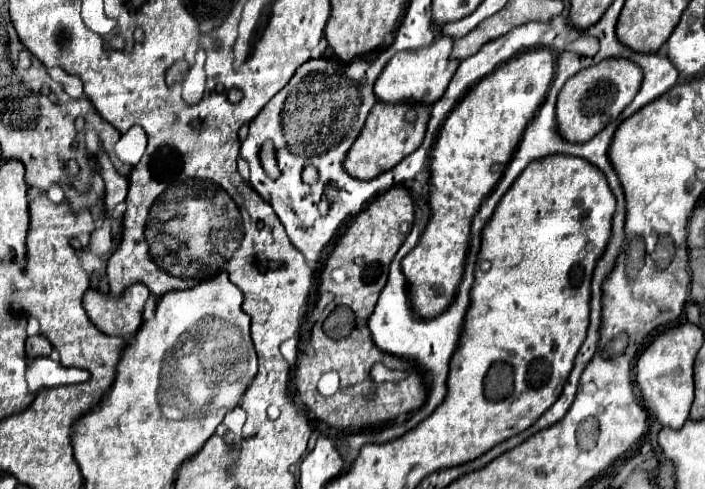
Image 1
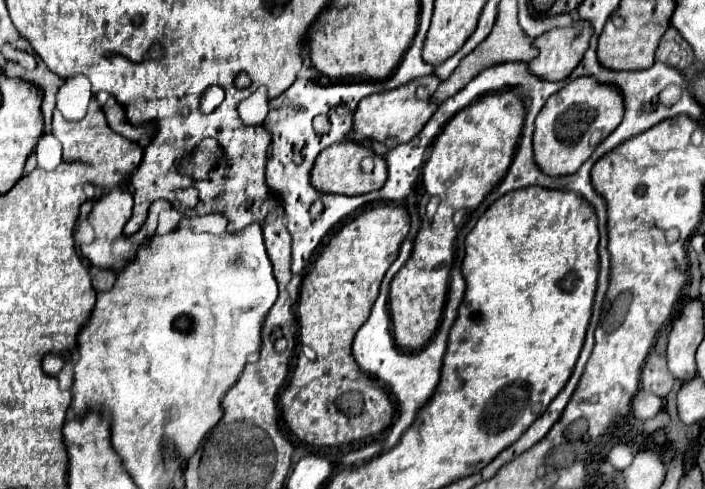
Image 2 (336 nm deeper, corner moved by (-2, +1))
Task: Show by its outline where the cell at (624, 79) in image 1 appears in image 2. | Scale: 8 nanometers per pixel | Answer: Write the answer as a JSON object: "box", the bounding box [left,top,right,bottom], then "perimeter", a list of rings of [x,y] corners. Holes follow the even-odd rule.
{"box":[533,76,623,176],"perimeter":[[[591,76],[571,80],[547,100],[535,118],[533,150],[537,168],[543,168],[543,174],[547,176],[575,174],[595,150],[595,136],[599,134],[599,142],[603,142],[619,126],[619,120],[623,120],[623,108],[623,98],[615,88],[603,88],[603,84],[595,84]]]}

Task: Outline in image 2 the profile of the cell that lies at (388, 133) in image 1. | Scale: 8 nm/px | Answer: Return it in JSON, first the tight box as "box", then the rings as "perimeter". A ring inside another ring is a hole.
{"box":[311,140,387,196],"perimeter":[[[349,140],[337,142],[337,144],[325,148],[317,156],[315,166],[311,170],[311,184],[313,184],[313,188],[317,188],[323,194],[349,194],[349,196],[353,196],[353,194],[367,194],[367,192],[373,192],[373,190],[383,188],[385,180],[387,180],[387,164],[385,164],[385,158],[375,156],[371,148],[365,148],[365,146],[355,144],[355,142],[349,142]],[[367,156],[371,156],[375,160],[375,168],[369,174],[365,174],[361,170],[361,160],[367,158]]]}

